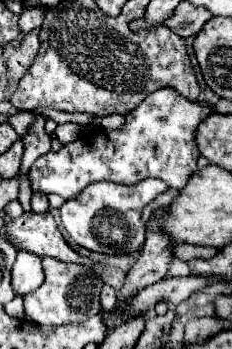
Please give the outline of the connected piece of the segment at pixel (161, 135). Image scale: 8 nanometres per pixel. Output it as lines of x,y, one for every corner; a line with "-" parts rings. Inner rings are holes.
161,88
125,116
123,128
85,132
59,152
39,156
29,172
29,178
33,176
37,180
39,176
41,180
41,188
33,192
53,192
63,198
75,198
85,186
99,180
133,186
145,178
159,178
171,188
181,190
187,184
187,174
195,172
195,162
199,158
195,144
197,126
213,112
215,106
207,102
191,102
173,88

